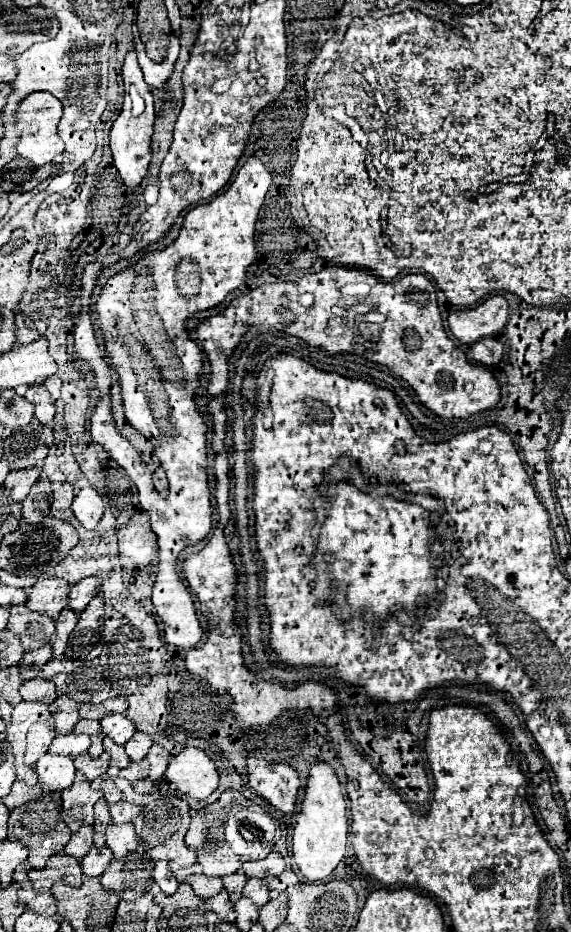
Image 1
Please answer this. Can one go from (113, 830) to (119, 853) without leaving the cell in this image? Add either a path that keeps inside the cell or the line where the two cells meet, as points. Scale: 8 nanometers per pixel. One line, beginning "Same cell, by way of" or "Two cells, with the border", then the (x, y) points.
Same cell, by way of (121, 841)

